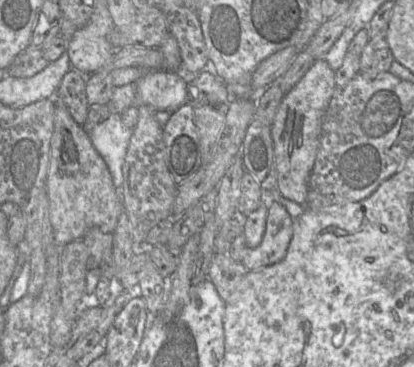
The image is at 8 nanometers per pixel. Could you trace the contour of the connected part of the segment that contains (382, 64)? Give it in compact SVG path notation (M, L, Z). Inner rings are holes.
M370 38L360 55L360 73L366 78L374 78L389 71L393 60L385 38Z

